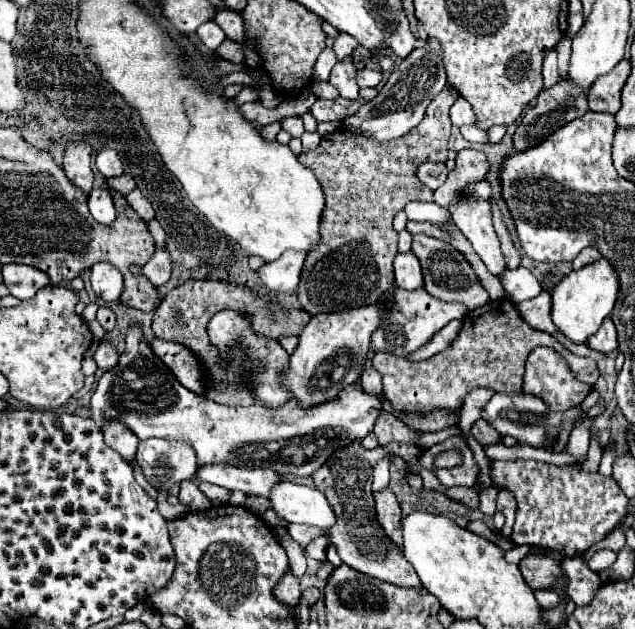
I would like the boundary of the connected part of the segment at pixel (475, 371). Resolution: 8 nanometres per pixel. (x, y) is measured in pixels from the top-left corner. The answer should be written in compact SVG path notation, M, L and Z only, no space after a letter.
M508 308L508 310L492 310L482 314L473 314L469 312L462 320L462 330L458 334L458 338L440 354L434 354L428 360L422 362L408 362L406 358L394 358L390 354L382 354L376 352L372 359L373 367L382 374L382 376L390 376L390 380L382 380L384 384L384 396L388 398L388 402L392 404L394 410L398 412L418 412L418 414L426 414L432 410L450 410L450 412L458 412L462 408L464 398L474 390L474 388L490 388L492 392L502 392L502 394L522 394L522 376L526 370L526 358L528 354L538 348L538 346L548 346L554 348L570 366L570 372L584 384L594 386L598 380L598 368L596 362L590 358L578 358L572 352L568 352L552 334L548 332L540 332L530 328L522 316L518 314L516 308Z

